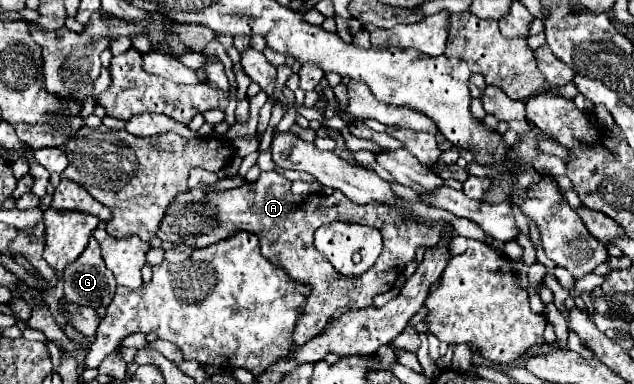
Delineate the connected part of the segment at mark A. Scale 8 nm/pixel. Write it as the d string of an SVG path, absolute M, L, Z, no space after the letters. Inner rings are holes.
M270 171L260 173L260 179L254 183L244 183L236 189L222 193L210 193L208 197L202 193L200 187L180 193L180 197L176 197L176 201L168 207L158 237L162 241L186 243L200 249L222 241L224 237L230 237L240 229L248 229L256 235L264 233L266 259L274 265L280 265L292 277L292 281L298 281L312 289L304 313L294 329L294 343L304 345L306 339L312 339L328 325L332 311L340 307L358 309L358 305L370 305L374 295L390 291L398 275L404 271L406 263L416 257L416 251L424 245L436 245L440 237L440 227L442 221L434 221L432 225L408 221L402 217L400 209L378 201L366 205L355 204L339 190L335 190L329 197L318 196L316 193L296 197L292 195L290 181L286 177ZM333 221L373 226L380 231L386 241L386 249L382 249L382 255L378 257L376 265L368 269L368 273L360 277L344 277L336 273L336 269L316 251L314 231L320 225Z

